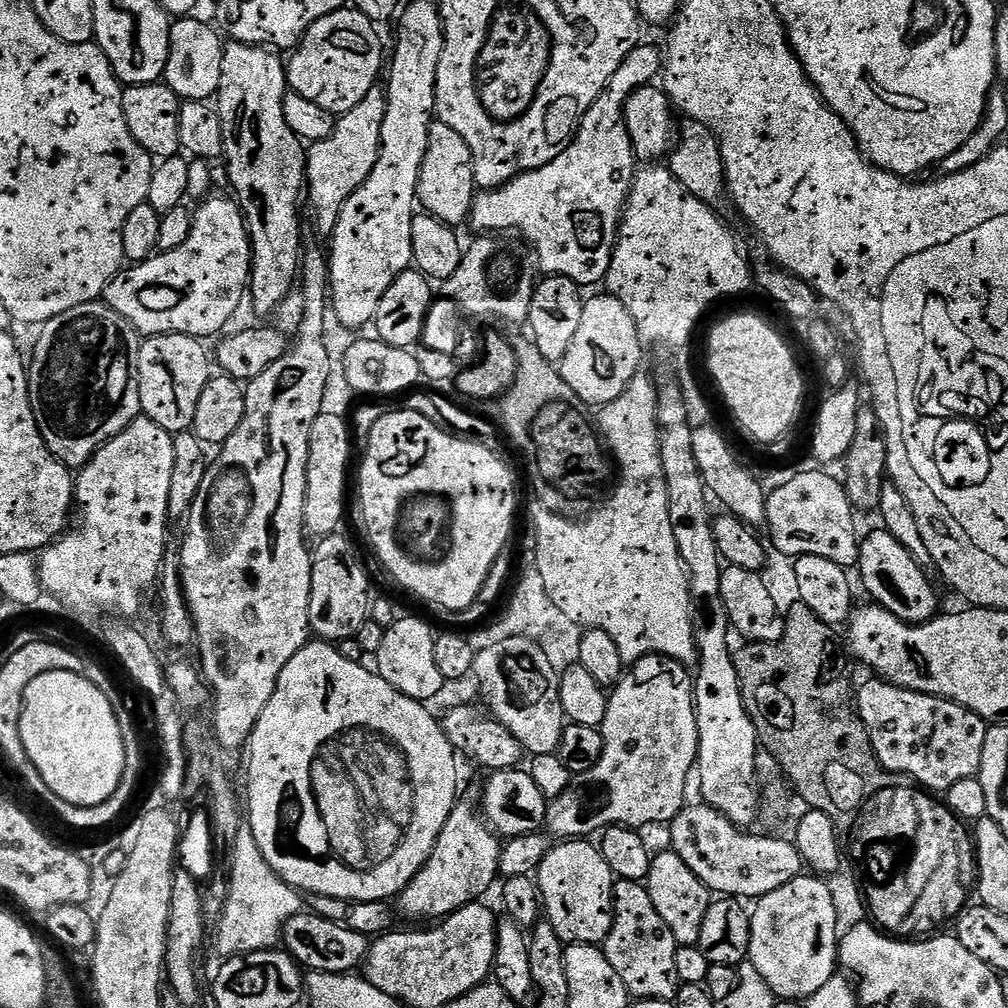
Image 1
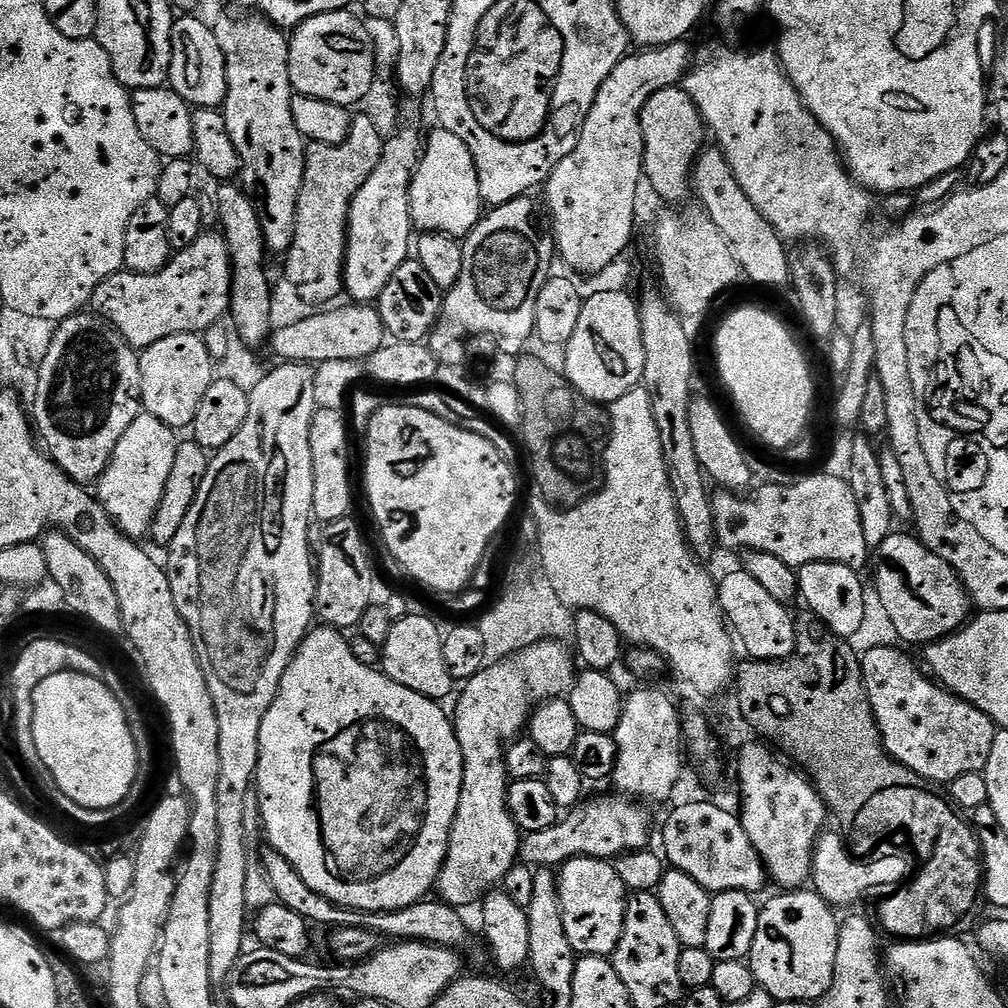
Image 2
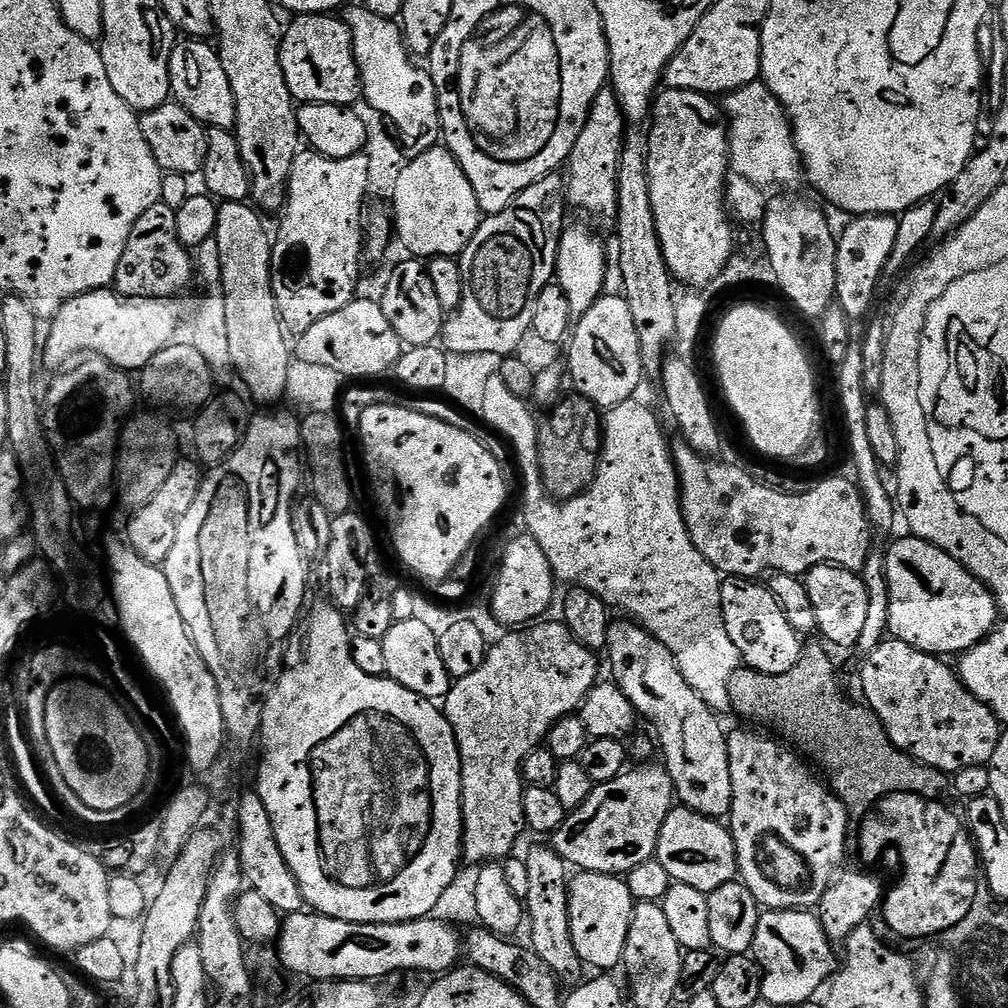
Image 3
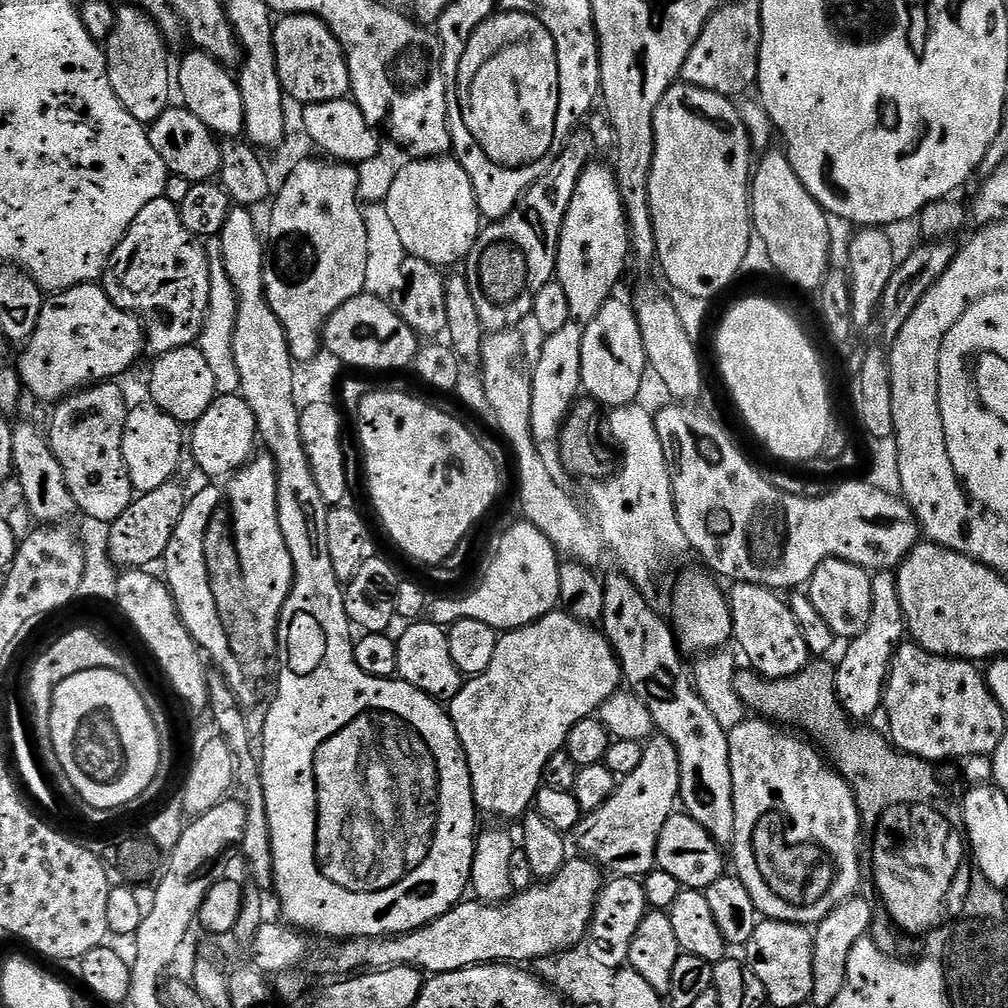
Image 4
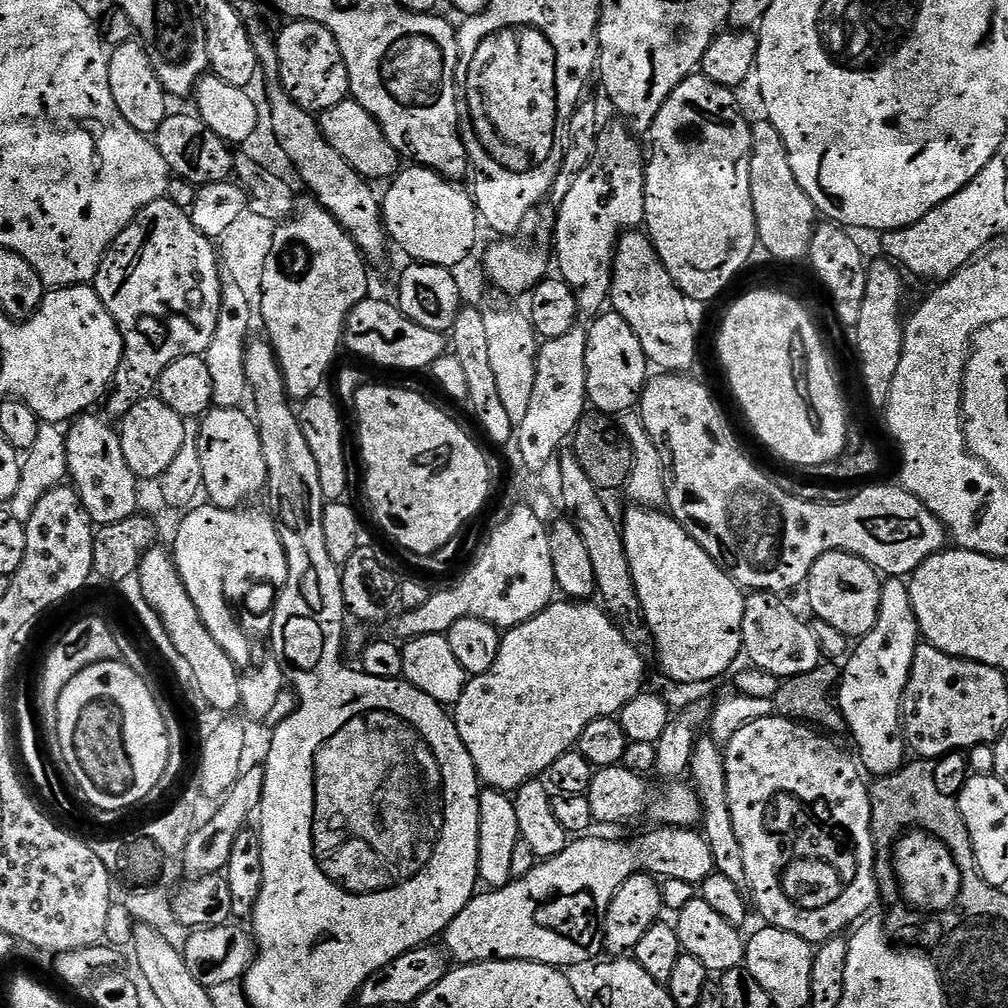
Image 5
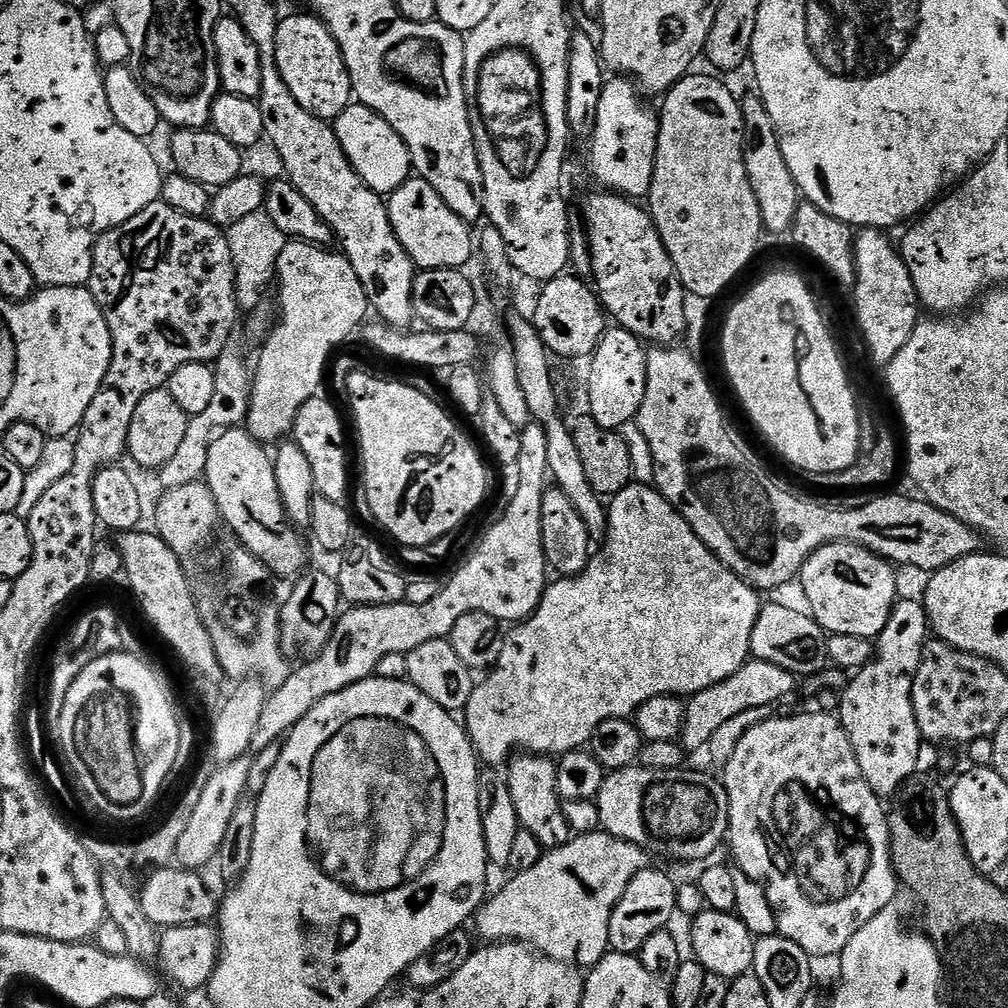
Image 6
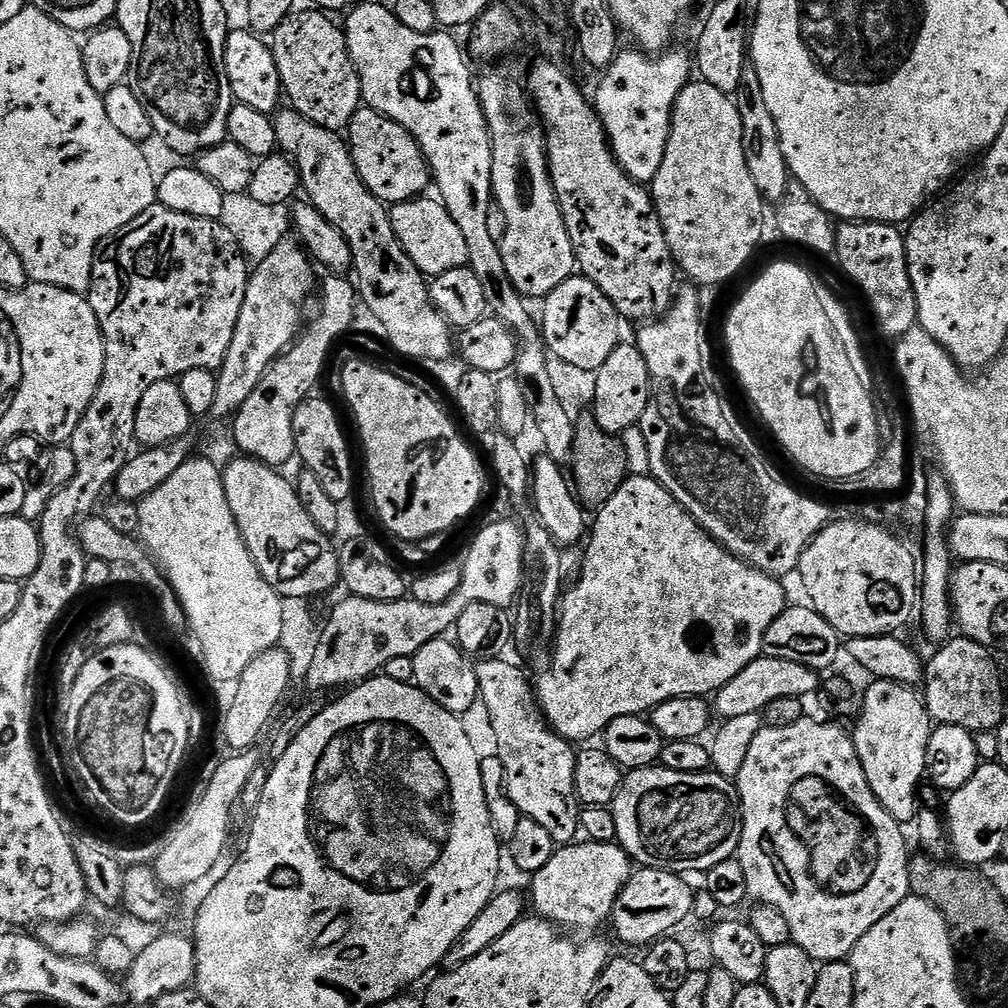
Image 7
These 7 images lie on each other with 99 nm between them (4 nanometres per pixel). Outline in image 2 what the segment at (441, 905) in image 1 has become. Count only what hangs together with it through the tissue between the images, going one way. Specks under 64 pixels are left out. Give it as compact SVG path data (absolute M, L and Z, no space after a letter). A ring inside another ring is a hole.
M543 640L531 644L507 656L504 660L489 663L461 688L460 701L454 715L454 734L458 738L462 767L460 769L460 797L454 826L450 830L448 858L444 861L438 881L438 896L446 904L461 910L467 904L483 901L489 892L503 885L506 874L518 862L522 833L508 809L508 786L510 777L506 770L505 745L517 739L525 731L533 711L548 700L567 697L578 675L578 664L573 653L564 649L558 640Z

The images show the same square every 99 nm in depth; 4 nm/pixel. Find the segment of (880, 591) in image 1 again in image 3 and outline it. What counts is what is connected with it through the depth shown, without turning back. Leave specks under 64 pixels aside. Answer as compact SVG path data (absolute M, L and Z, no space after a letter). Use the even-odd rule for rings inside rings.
M904 534L901 540L886 548L884 561L890 594L888 632L895 639L931 656L952 658L981 644L996 627L996 597L962 562L950 558L946 550L938 550L930 542Z

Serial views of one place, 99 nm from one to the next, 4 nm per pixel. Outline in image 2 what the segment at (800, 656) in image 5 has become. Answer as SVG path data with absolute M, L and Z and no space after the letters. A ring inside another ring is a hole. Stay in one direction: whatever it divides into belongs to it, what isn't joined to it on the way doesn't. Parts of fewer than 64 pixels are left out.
M743 570L728 572L718 580L718 599L720 609L724 611L725 621L730 625L735 639L748 651L747 655L754 660L785 660L796 649L796 622L793 613L788 613L789 605L783 600L774 598L750 574Z

